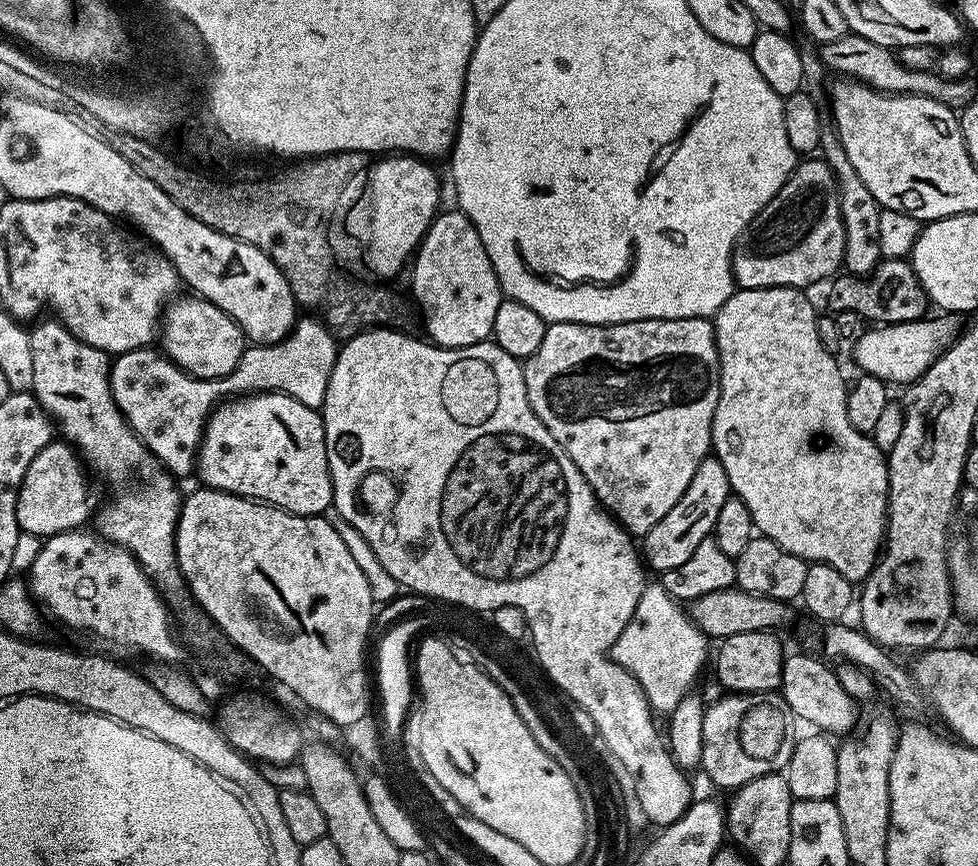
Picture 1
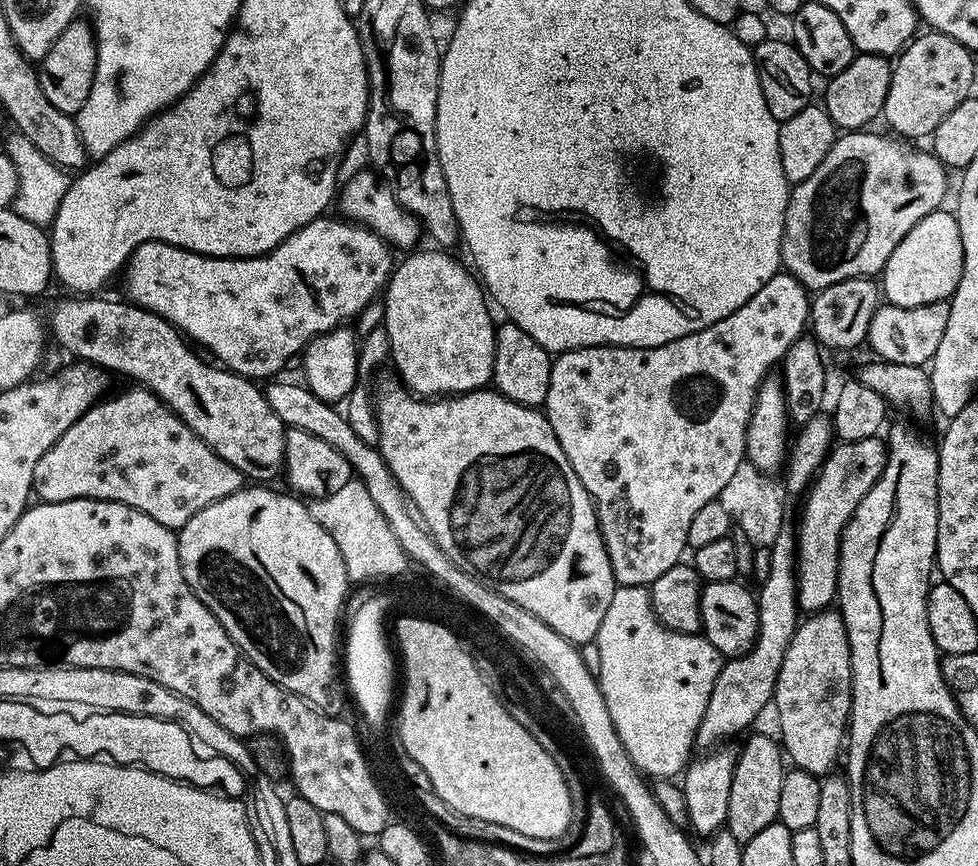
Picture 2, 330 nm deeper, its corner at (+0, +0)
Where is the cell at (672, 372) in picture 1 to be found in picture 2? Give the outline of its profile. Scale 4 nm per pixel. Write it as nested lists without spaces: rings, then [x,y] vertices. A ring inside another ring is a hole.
[[[786,270],[776,273],[746,306],[738,306],[734,314],[722,318],[722,322],[714,322],[714,326],[706,326],[694,334],[686,334],[674,342],[666,342],[662,346],[653,348],[617,348],[610,344],[598,344],[586,348],[575,348],[569,352],[559,353],[552,361],[550,370],[550,390],[546,394],[542,405],[548,417],[550,426],[570,462],[574,466],[574,474],[582,482],[582,486],[592,497],[596,506],[596,520],[600,523],[600,533],[606,546],[606,554],[610,558],[612,573],[619,586],[650,586],[666,570],[681,563],[683,552],[688,548],[690,522],[698,515],[698,510],[722,494],[738,466],[746,460],[746,438],[748,437],[748,423],[752,417],[752,407],[756,401],[756,391],[765,376],[773,371],[772,368],[781,363],[790,350],[790,346],[799,336],[805,335],[810,324],[810,292],[798,278],[791,276]]]

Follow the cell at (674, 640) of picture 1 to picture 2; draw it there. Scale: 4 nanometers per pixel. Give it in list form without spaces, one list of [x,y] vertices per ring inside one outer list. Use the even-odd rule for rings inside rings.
[[[617,586],[614,598],[610,598],[610,607],[606,609],[606,618],[602,618],[602,626],[598,626],[596,659],[601,664],[599,674],[600,689],[606,698],[606,706],[610,709],[610,718],[614,718],[614,730],[618,730],[618,738],[622,738],[622,746],[636,763],[636,767],[648,778],[676,778],[683,773],[690,763],[696,743],[696,731],[702,722],[702,714],[706,714],[706,702],[710,702],[710,690],[714,690],[714,678],[718,678],[722,657],[713,644],[702,634],[691,632],[675,632],[664,625],[654,614],[652,603],[648,597],[648,588],[638,586]]]

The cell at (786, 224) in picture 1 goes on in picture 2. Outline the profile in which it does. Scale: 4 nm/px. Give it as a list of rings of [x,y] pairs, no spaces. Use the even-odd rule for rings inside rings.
[[[848,130],[843,134],[837,135],[836,140],[826,154],[826,158],[822,158],[822,163],[819,164],[818,170],[814,170],[814,174],[810,174],[810,178],[806,178],[802,183],[795,185],[791,189],[788,197],[786,218],[784,219],[784,237],[780,247],[780,259],[786,271],[794,278],[798,278],[798,282],[802,282],[804,287],[809,290],[819,290],[826,286],[834,286],[834,282],[842,282],[855,276],[879,277],[883,273],[890,254],[894,254],[894,246],[898,246],[898,242],[902,242],[902,238],[906,238],[906,234],[910,234],[910,230],[914,230],[916,223],[922,218],[926,218],[926,214],[937,211],[943,205],[940,203],[943,202],[944,195],[948,192],[949,173],[944,165],[940,163],[940,159],[932,155],[931,151],[924,150],[924,152],[919,152],[918,149],[911,148],[908,145],[911,143],[905,142],[903,139],[893,138],[891,135],[888,135],[889,137],[879,136],[878,133],[872,131]]]

